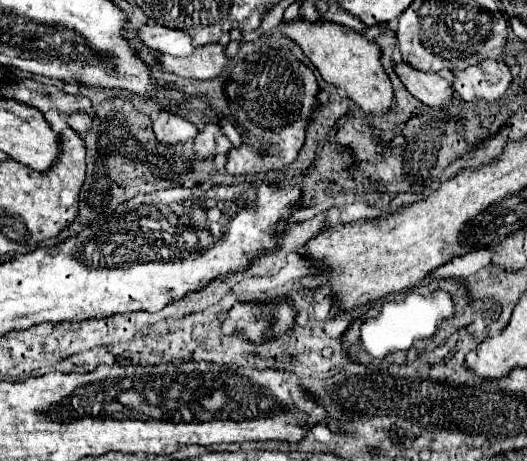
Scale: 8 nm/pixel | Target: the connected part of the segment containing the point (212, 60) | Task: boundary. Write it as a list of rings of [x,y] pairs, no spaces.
[[[203,45],[199,47],[191,57],[171,57],[171,55],[159,55],[161,71],[175,73],[185,79],[213,79],[219,77],[221,71],[227,65],[223,45]]]

